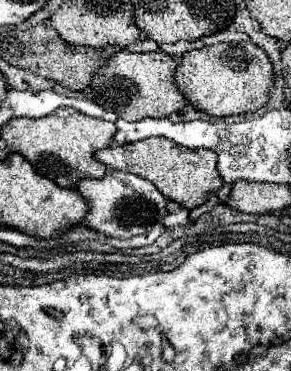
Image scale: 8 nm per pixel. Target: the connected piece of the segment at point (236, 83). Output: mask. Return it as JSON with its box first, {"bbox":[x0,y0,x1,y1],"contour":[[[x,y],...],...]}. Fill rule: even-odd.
{"bbox":[174,43,274,117],"contour":[[[216,43],[184,53],[178,61],[174,81],[186,101],[198,111],[226,117],[250,113],[266,105],[268,91],[274,85],[274,75],[268,55],[254,43]]]}

